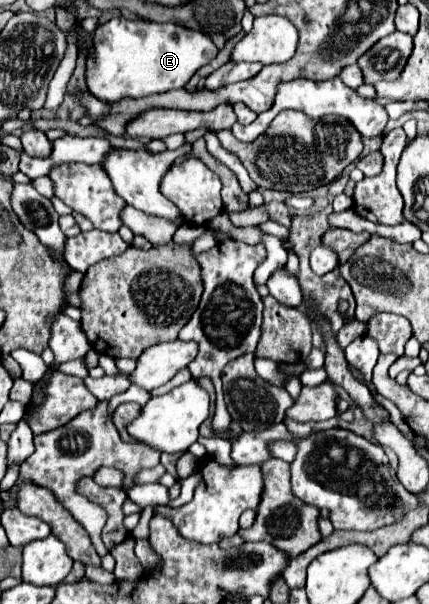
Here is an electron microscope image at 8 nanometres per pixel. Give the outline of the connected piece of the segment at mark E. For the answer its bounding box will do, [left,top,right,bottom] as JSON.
[86,18,218,102]

